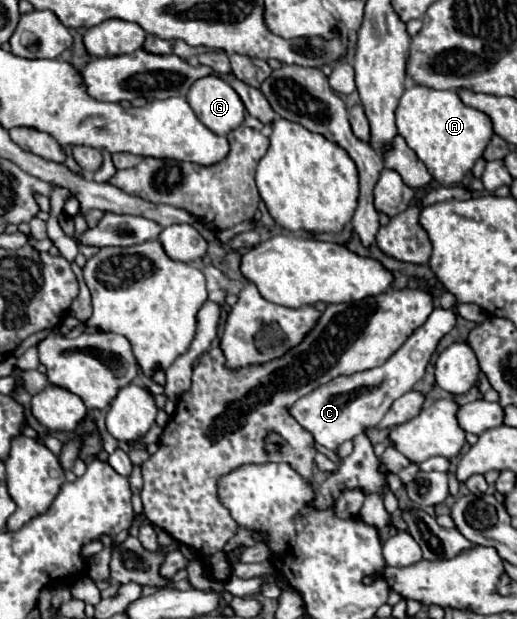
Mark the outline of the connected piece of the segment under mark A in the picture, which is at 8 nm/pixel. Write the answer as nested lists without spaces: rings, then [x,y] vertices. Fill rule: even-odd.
[[[410,77],[406,79],[405,93],[397,107],[397,131],[427,165],[431,177],[445,187],[459,183],[471,171],[493,137],[491,119],[483,111],[467,107],[457,91],[429,89],[417,85]]]

